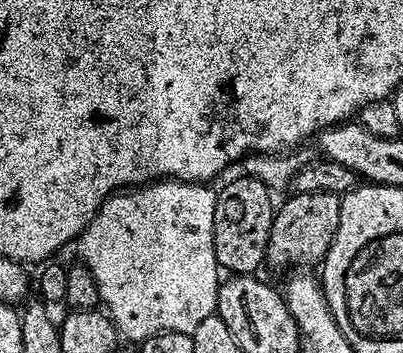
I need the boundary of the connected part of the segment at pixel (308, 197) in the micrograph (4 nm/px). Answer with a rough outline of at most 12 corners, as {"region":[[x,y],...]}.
{"region":[[340,197],[278,205],[266,263],[315,266],[337,234]]}

